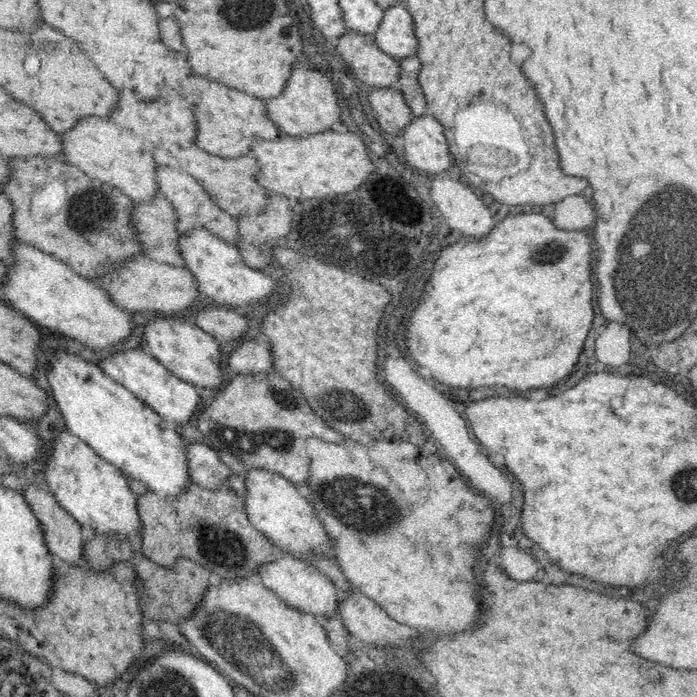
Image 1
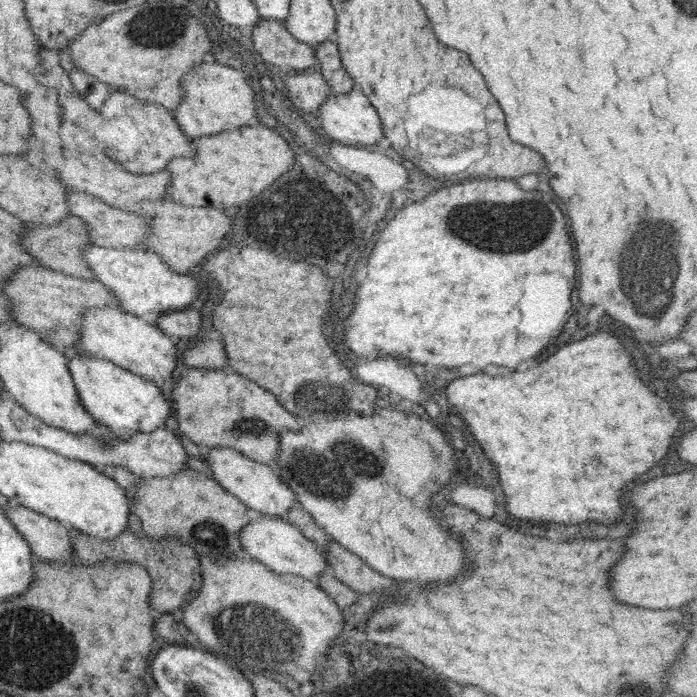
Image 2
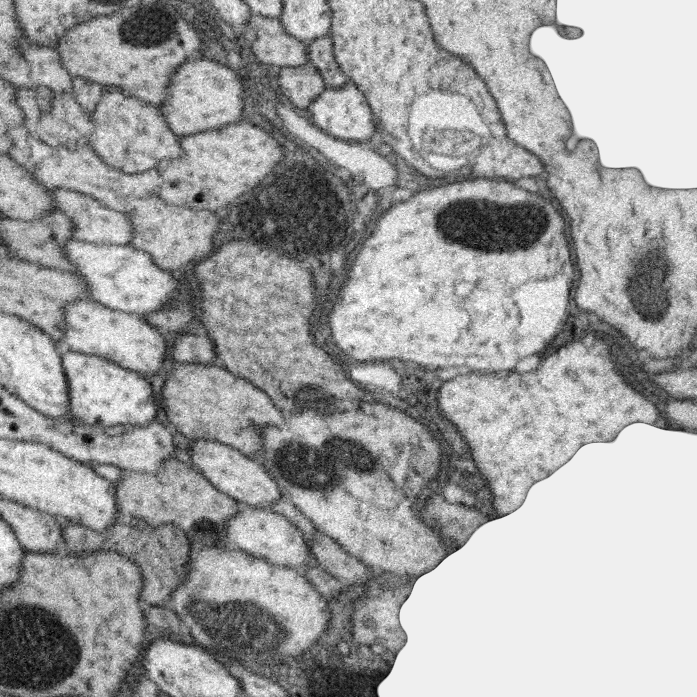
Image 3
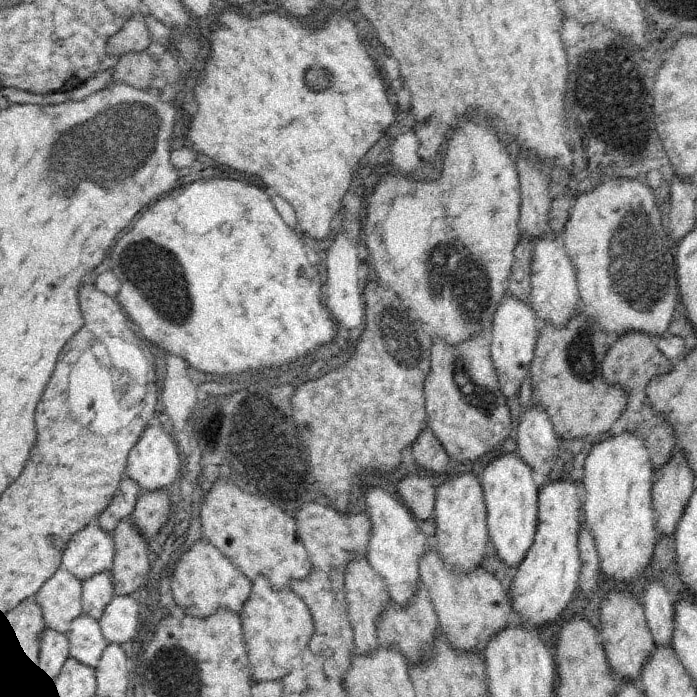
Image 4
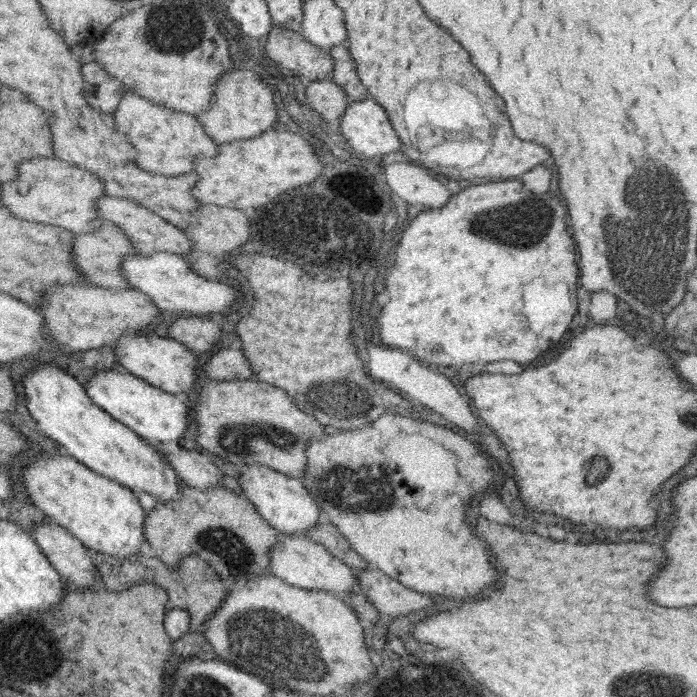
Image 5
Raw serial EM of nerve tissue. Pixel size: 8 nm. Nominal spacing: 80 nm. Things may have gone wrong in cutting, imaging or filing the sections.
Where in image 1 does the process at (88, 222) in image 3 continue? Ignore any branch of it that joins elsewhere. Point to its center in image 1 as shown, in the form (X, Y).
(195, 210)

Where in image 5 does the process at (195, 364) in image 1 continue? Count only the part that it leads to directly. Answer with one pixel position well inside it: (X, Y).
(165, 364)

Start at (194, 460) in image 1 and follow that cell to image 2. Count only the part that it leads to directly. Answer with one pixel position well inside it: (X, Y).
(153, 455)

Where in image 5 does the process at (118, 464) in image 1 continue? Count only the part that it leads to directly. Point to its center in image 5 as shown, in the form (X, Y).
(59, 405)

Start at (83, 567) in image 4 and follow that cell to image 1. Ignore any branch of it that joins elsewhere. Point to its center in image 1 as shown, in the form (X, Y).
(395, 35)

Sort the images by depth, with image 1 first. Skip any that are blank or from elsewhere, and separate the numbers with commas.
1, 5, 4, 2, 3

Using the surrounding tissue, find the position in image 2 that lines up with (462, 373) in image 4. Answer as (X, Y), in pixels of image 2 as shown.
(267, 431)

